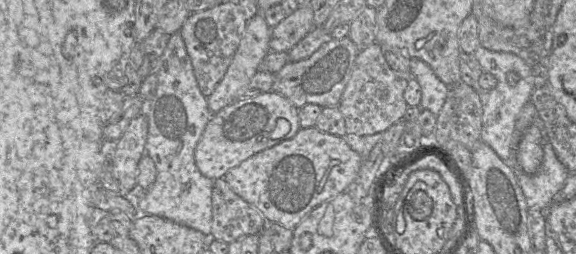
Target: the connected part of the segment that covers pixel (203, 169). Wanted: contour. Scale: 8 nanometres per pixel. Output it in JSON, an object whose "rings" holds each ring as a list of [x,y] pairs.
{"rings":[[[276,92],[238,99],[212,114],[195,148],[195,164],[202,175],[215,180],[254,154],[294,137],[300,129],[298,108]]]}

